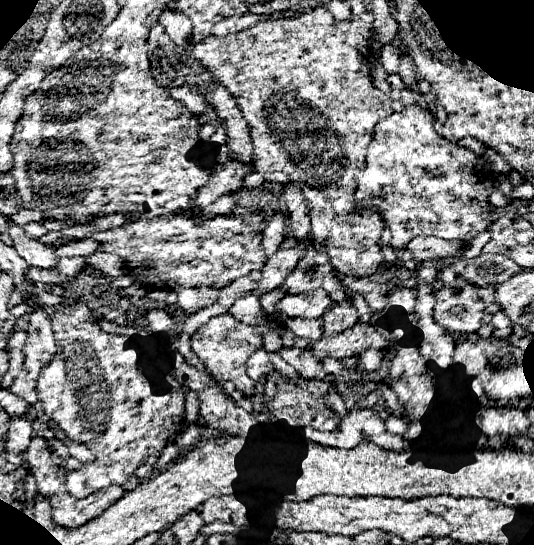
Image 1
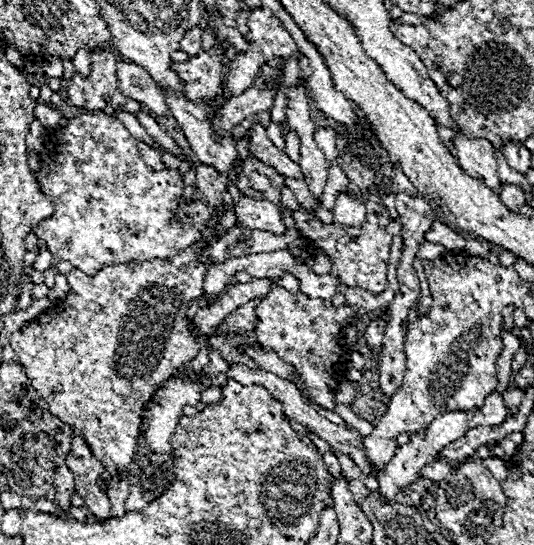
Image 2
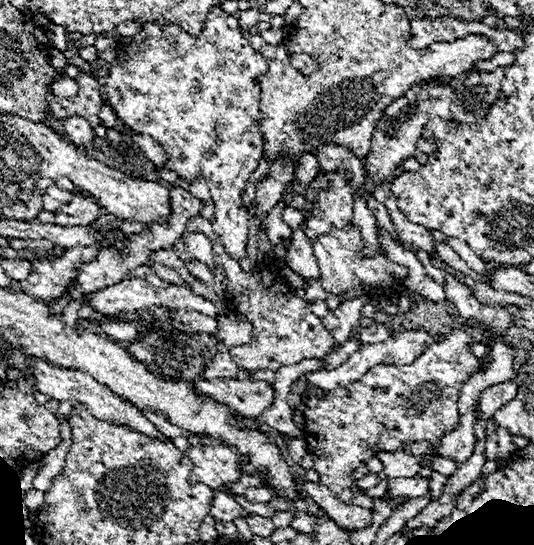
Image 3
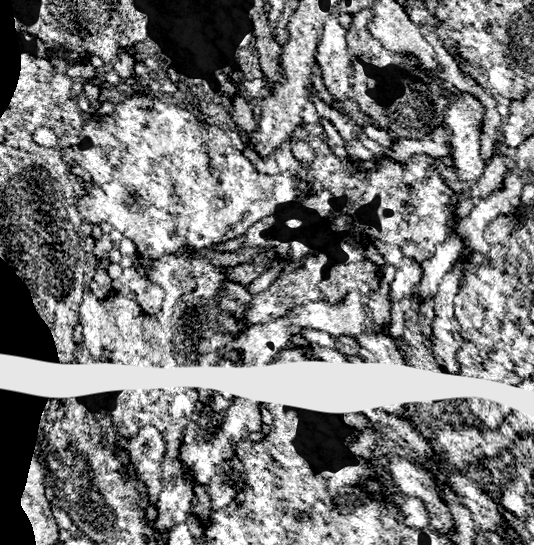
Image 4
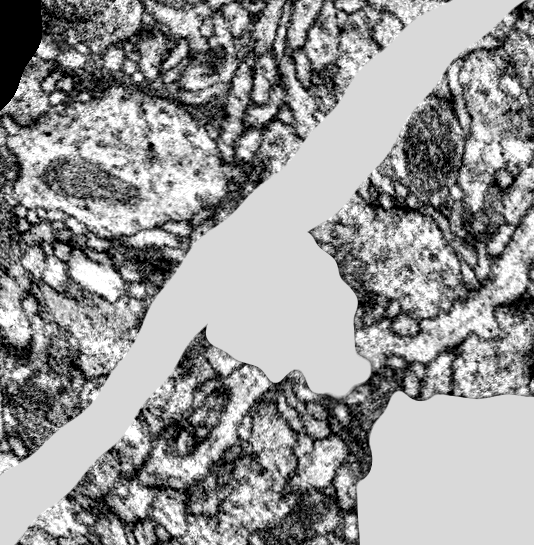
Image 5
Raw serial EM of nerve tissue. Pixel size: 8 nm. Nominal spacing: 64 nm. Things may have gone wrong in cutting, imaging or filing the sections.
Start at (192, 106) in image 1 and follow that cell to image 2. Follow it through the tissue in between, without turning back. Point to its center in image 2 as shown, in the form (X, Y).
(160, 418)

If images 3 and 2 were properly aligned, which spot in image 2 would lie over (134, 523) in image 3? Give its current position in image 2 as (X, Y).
(523, 74)

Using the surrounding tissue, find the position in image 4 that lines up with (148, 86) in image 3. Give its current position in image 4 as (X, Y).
(144, 136)

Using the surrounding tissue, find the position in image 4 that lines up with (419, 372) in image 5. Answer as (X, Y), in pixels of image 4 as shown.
(428, 319)

